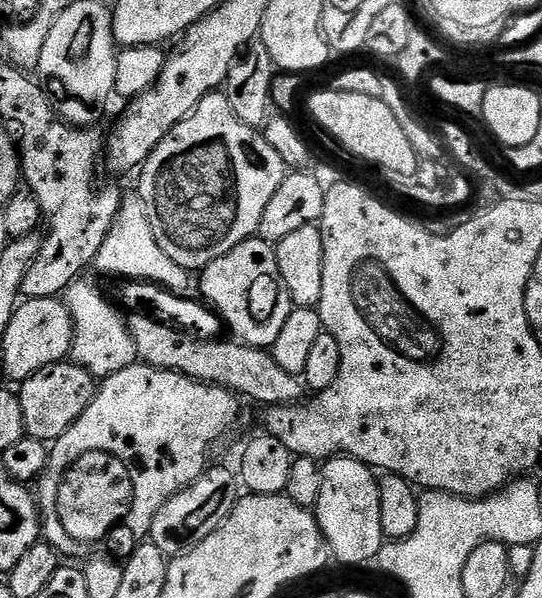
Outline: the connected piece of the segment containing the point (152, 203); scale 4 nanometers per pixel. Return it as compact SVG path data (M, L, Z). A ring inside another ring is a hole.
M214 93L203 97L203 101L199 101L197 108L186 119L179 121L179 125L175 125L175 129L171 129L171 133L167 133L167 137L163 137L163 141L159 141L159 145L155 145L155 149L149 154L147 161L141 164L139 174L141 174L139 198L147 209L147 217L151 221L151 233L155 233L155 241L159 241L159 249L163 249L163 253L167 253L167 257L171 257L171 261L175 261L175 265L185 268L190 273L200 273L205 270L207 265L211 265L211 261L231 253L231 249L235 249L235 245L257 235L259 221L263 221L263 213L267 209L267 204L270 203L271 197L275 197L275 189L279 189L279 185L283 185L287 174L287 164L283 161L283 157L279 157L279 153L275 153L275 149L271 149L271 145L267 145L264 134L258 128L247 125L243 121L239 121L239 117L235 117L235 109L231 109L231 101L225 94Z

